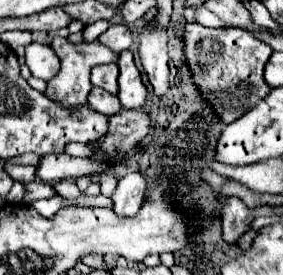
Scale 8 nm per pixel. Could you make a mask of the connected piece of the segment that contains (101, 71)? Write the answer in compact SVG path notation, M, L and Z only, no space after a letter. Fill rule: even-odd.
M103 64L103 66L95 66L91 70L91 84L97 88L103 88L111 94L117 94L117 76L119 76L119 68L117 64Z

